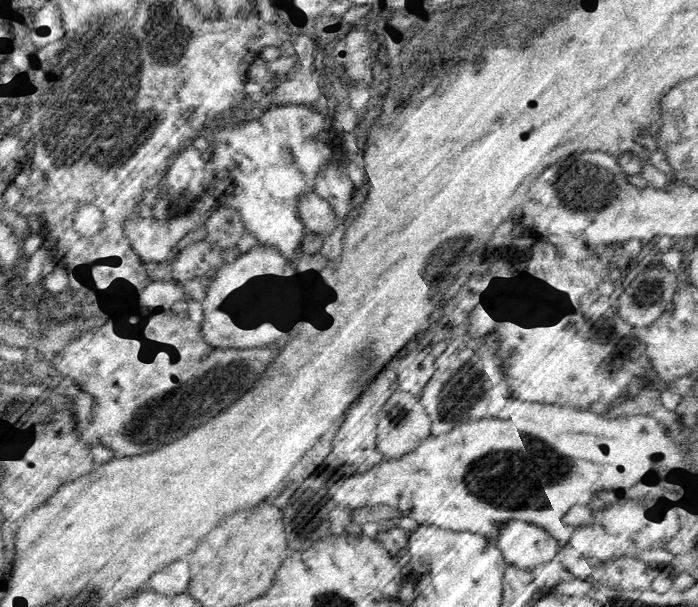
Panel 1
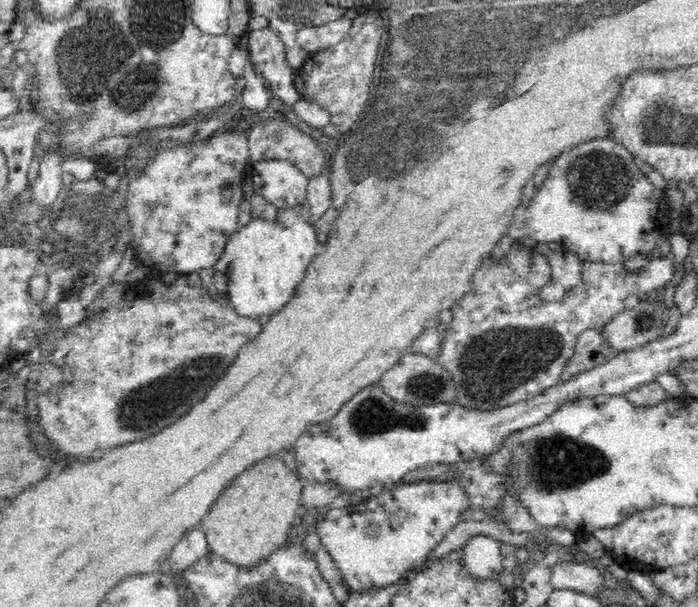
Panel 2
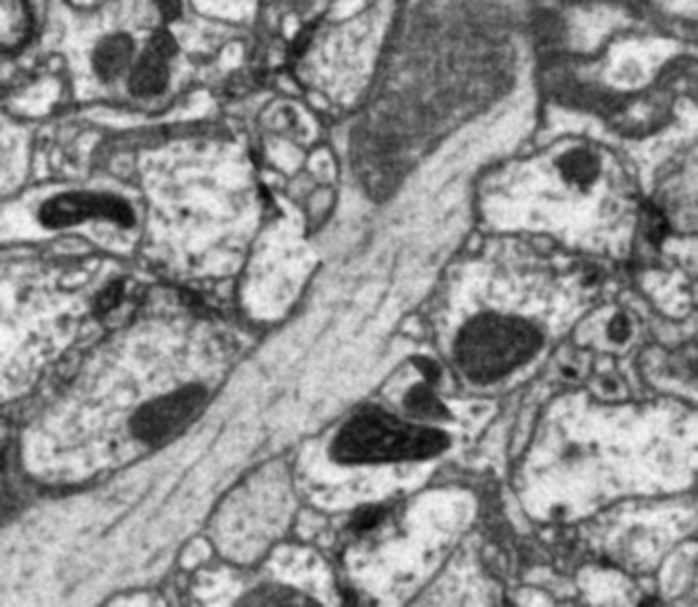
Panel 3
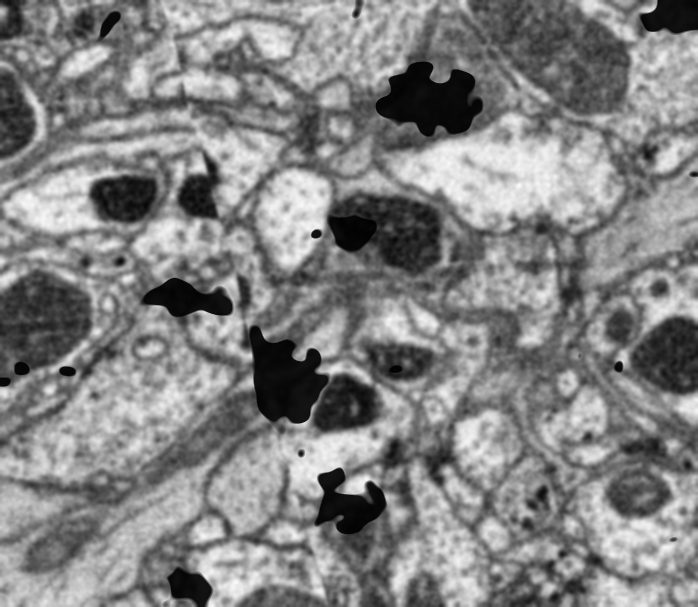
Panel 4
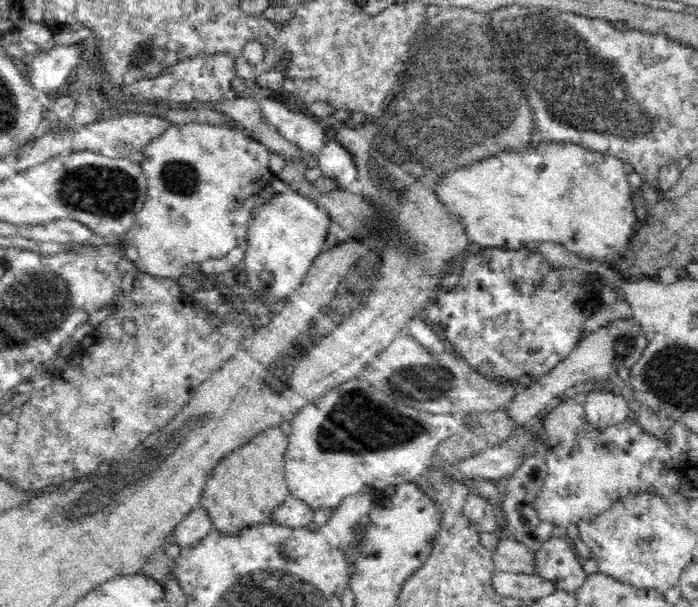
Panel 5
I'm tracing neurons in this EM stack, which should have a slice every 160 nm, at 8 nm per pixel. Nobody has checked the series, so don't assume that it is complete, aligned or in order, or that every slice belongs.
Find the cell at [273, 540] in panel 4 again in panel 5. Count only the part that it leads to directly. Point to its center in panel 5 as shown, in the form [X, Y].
[292, 513]

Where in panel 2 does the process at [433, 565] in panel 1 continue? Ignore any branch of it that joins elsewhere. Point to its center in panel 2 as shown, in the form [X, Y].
[483, 558]

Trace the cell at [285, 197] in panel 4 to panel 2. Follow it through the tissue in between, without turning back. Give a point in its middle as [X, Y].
[263, 277]

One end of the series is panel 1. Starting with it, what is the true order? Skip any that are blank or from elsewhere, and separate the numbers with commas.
1, 2, 3, 5, 4

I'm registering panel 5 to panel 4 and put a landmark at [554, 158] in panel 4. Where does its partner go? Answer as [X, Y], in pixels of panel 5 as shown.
[559, 174]

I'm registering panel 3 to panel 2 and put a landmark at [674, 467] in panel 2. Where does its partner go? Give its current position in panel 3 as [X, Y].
[656, 460]

